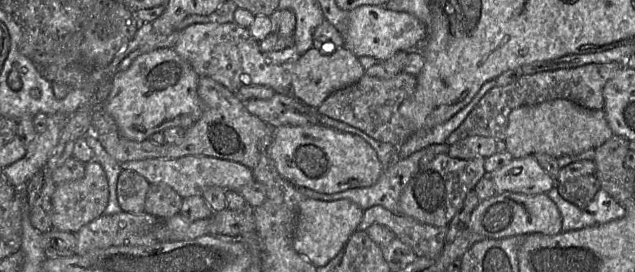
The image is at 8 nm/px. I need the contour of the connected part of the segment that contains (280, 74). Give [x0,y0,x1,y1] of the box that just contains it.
[173,22,300,93]

